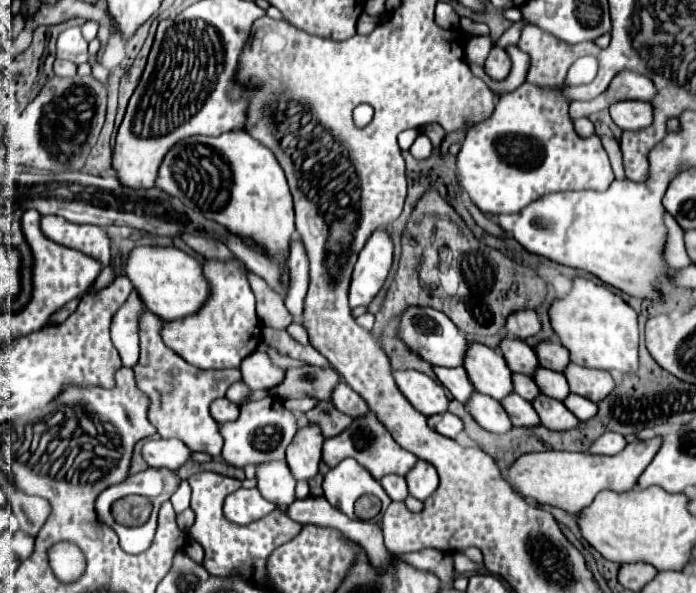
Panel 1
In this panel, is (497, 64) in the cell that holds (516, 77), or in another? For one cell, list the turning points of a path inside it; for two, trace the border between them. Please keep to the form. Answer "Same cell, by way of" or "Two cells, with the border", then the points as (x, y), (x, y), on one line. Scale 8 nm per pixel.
Two cells, with the border (483, 66), (485, 73), (496, 82), (506, 79), (511, 72), (511, 60), (505, 50)

